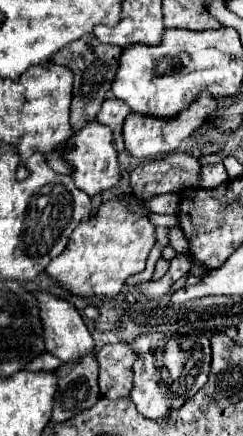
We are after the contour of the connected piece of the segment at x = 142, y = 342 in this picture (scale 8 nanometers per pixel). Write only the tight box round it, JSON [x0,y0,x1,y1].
[130,334,208,419]

